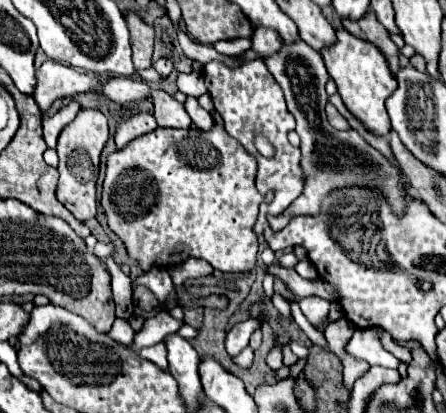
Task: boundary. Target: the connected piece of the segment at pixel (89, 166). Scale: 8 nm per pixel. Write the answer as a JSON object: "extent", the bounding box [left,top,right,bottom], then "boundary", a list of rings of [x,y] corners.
{"extent":[57,108,109,222],"boundary":[[[81,108],[73,122],[69,122],[57,140],[57,154],[59,154],[59,184],[57,184],[57,200],[69,208],[77,220],[85,222],[89,218],[95,218],[97,200],[95,200],[95,182],[99,174],[99,156],[109,138],[107,118],[99,110],[87,110]]]}

